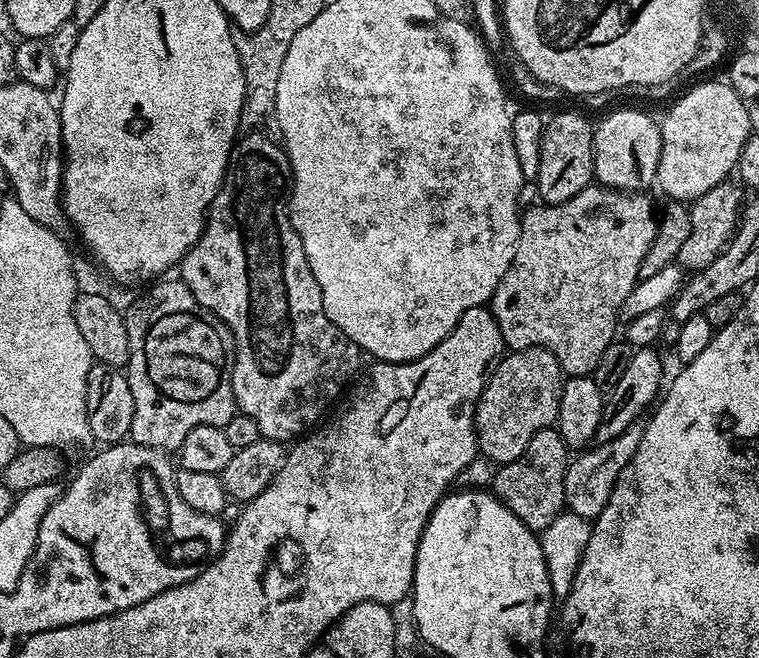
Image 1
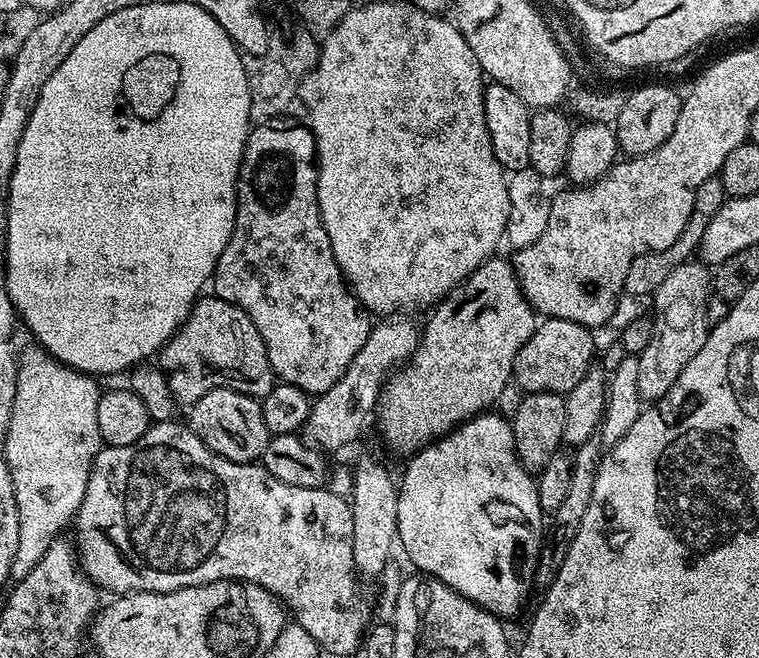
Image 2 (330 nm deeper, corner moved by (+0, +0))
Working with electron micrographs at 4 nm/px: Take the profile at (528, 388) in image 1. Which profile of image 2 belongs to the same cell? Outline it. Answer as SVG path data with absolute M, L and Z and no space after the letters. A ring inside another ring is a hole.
M541 319L537 323L536 333L528 339L526 346L522 346L522 350L518 350L518 358L514 358L512 380L516 381L525 393L575 392L578 382L582 382L588 369L593 367L594 357L597 355L592 336L594 336L593 329L578 322ZM592 355L594 355L593 360Z

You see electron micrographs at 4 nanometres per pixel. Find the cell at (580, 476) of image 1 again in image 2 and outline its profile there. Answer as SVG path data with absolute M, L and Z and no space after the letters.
M696 260L688 261L675 267L652 297L656 314L651 317L654 335L646 350L642 350L638 357L638 394L641 401L661 400L666 390L674 386L678 374L686 370L686 362L690 362L690 358L694 358L694 354L702 350L710 331L706 320L706 306L711 277L707 265Z

